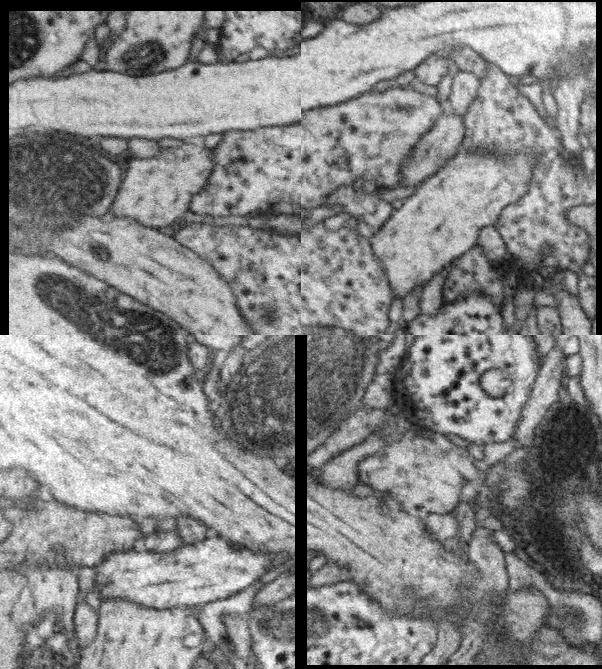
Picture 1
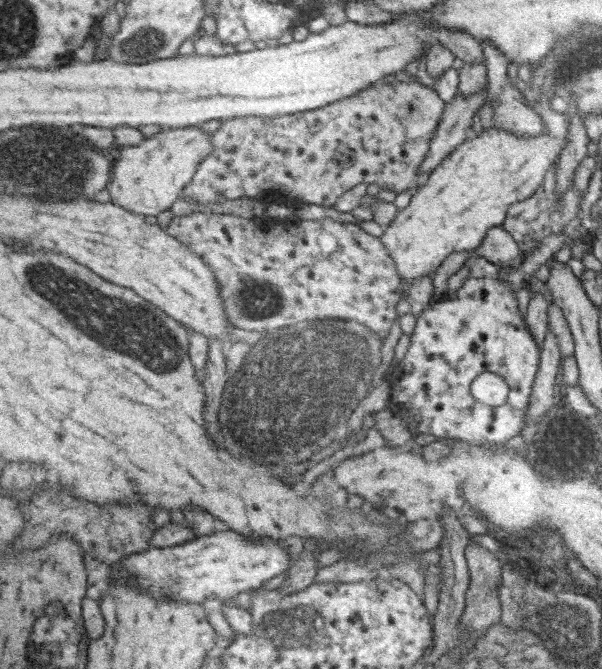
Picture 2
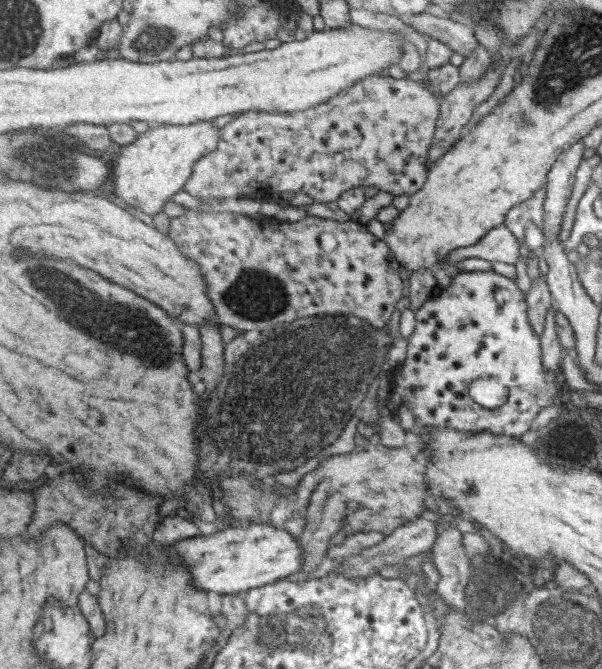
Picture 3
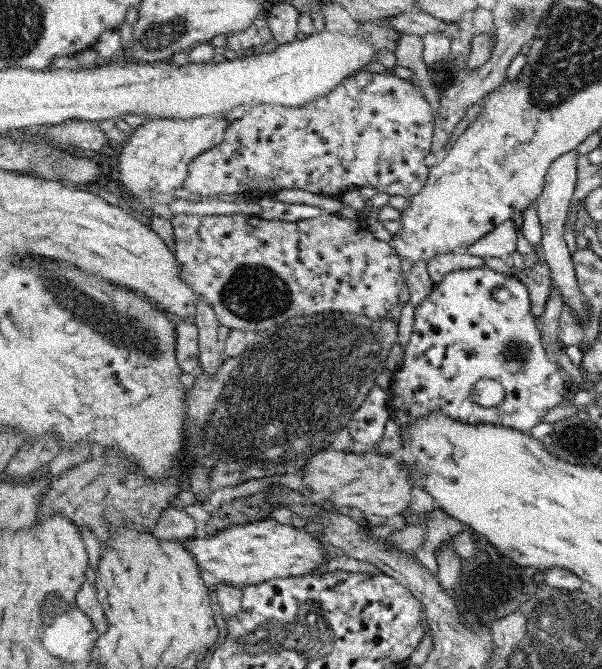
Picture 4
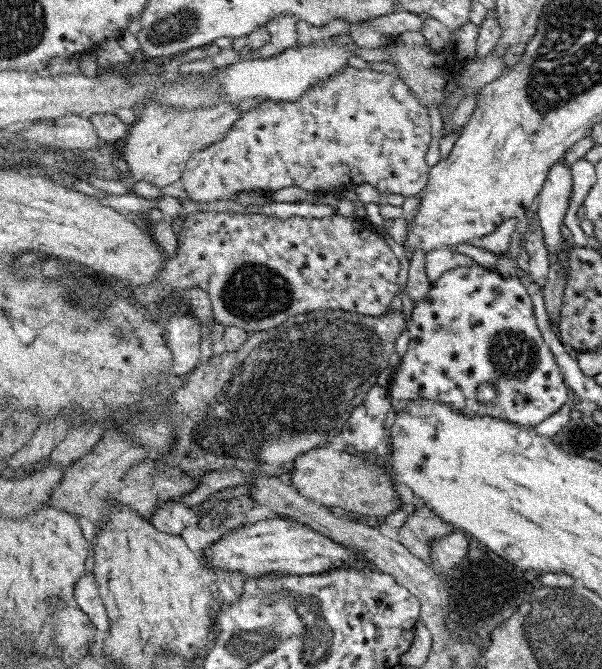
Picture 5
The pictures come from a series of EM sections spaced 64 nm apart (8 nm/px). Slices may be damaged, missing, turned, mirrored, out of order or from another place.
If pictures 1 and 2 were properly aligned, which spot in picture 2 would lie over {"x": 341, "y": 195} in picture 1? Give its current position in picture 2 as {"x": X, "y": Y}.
{"x": 348, "y": 193}

